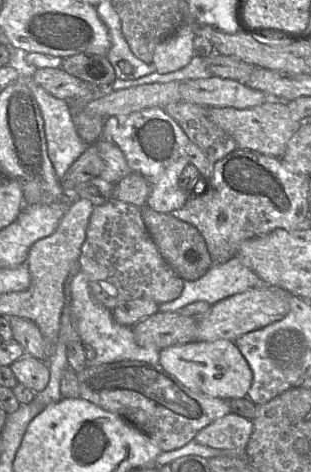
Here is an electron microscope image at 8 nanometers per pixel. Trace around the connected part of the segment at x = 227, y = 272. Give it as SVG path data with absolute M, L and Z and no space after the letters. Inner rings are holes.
M235 256L221 265L212 267L199 279L184 281L180 296L159 304L159 312L177 312L184 306L206 301L213 305L249 288L263 285L263 281Z

